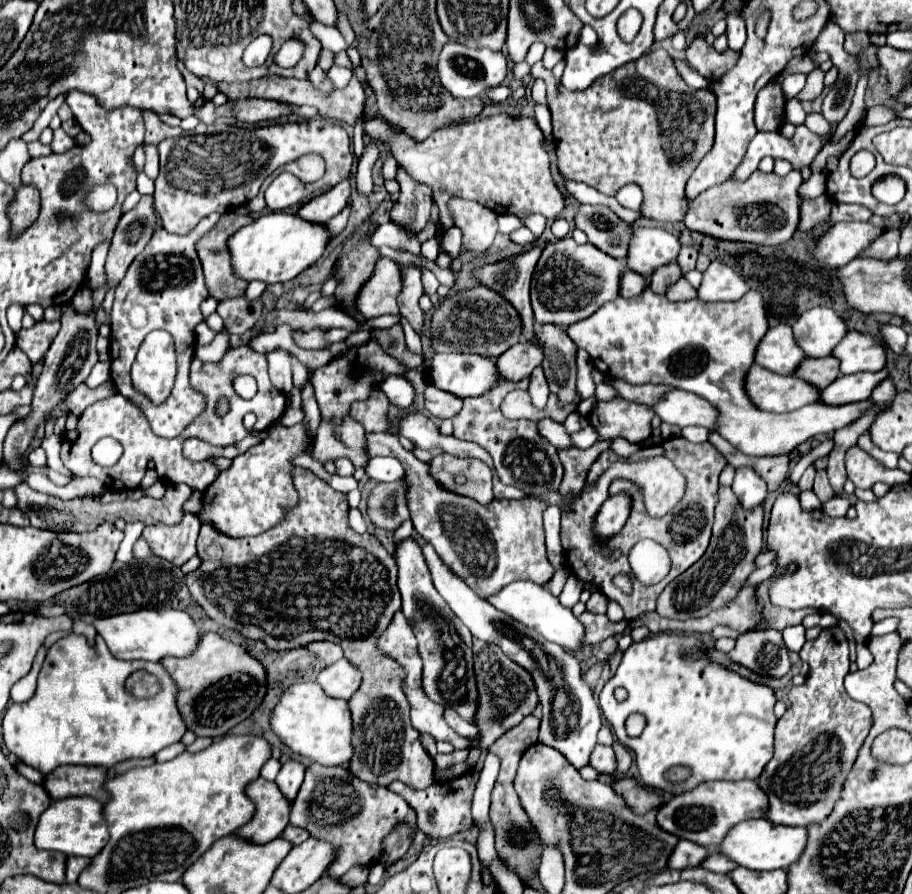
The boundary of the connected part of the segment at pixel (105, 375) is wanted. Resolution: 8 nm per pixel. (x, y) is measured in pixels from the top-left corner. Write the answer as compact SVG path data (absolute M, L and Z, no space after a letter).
M100 361L94 365L90 377L86 379L86 385L88 387L98 387L100 383L108 381L110 379L110 361Z

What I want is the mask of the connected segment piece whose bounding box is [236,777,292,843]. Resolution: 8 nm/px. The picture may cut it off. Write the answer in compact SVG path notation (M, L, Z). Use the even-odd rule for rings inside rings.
M258 777L246 787L248 797L256 803L256 815L250 823L240 827L236 835L250 839L252 843L268 843L282 835L288 827L290 801L284 799L284 793L276 787L274 781Z

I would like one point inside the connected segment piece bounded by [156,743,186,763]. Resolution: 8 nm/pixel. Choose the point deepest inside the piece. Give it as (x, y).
(171, 751)

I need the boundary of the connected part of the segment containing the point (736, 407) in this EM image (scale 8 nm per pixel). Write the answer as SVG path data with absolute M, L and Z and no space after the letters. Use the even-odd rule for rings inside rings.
M646 289L634 299L618 297L602 305L594 315L566 331L578 347L588 351L594 365L614 379L630 385L664 383L708 399L720 411L718 433L752 457L790 453L806 439L848 427L874 407L872 399L846 405L816 401L792 413L768 413L754 405L746 393L746 373L754 365L760 339L768 331L768 315L758 291L748 291L734 303L706 303L698 297L672 303Z

